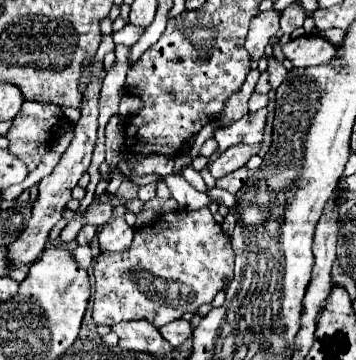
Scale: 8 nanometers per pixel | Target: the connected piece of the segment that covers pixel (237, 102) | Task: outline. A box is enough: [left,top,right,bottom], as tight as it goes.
[218,69,260,125]

